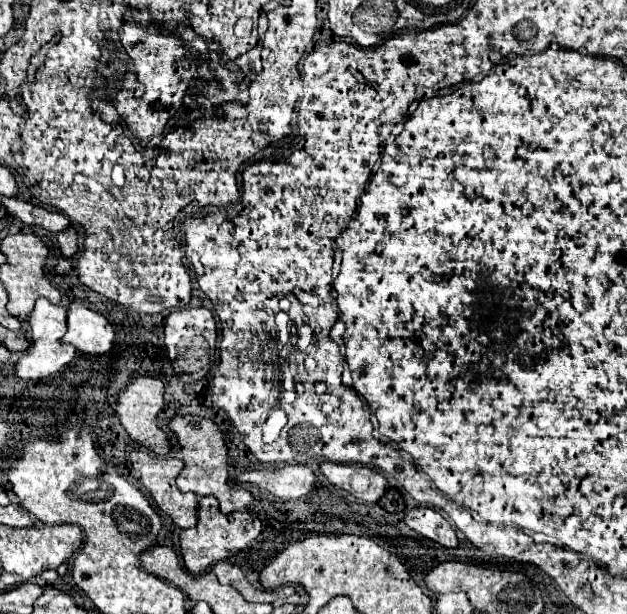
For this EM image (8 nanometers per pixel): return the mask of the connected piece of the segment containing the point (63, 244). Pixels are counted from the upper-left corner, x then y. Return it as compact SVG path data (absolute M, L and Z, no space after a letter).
M70 226L68 230L58 234L58 242L60 242L60 250L64 258L72 258L78 250L78 230L74 226Z

